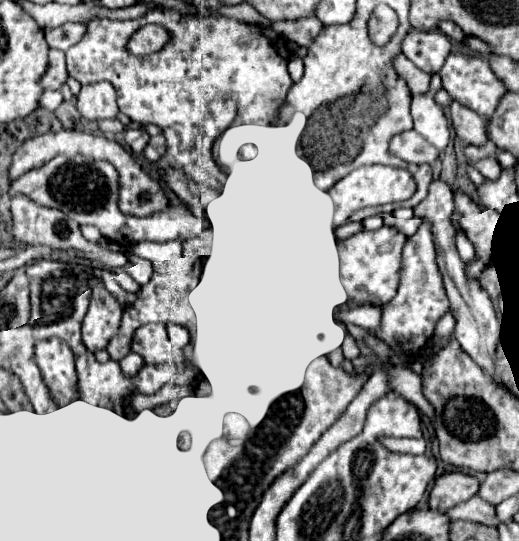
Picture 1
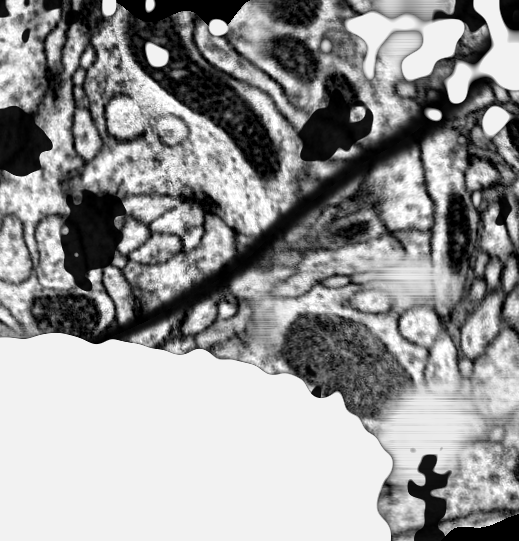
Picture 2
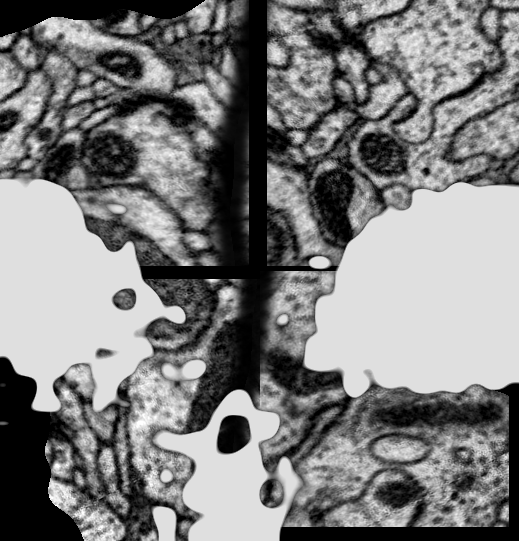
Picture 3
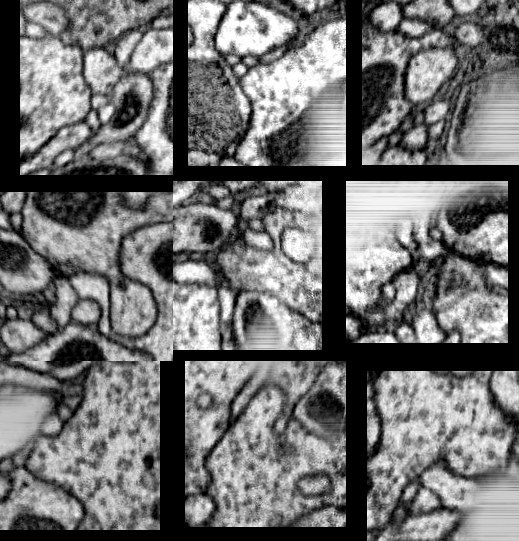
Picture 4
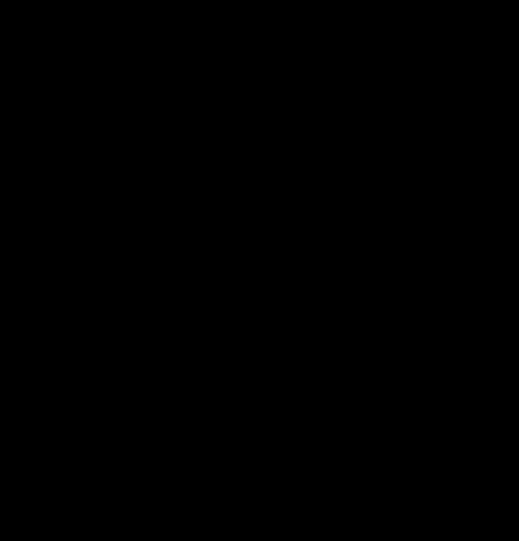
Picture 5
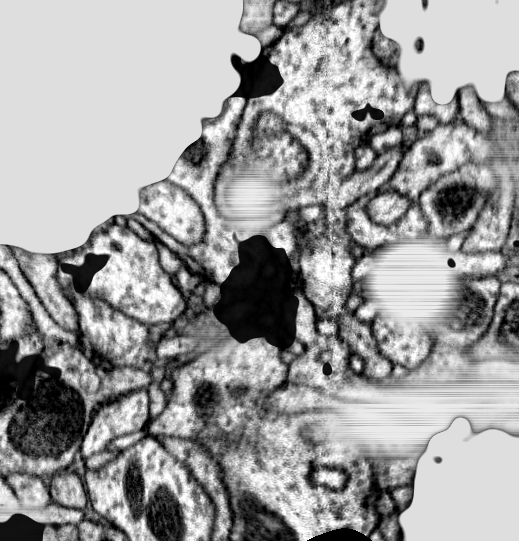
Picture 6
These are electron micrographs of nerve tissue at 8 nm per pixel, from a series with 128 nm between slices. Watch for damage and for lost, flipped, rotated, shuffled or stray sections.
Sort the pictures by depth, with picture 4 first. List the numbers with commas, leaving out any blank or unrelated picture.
4, 3, 2, 1, 6

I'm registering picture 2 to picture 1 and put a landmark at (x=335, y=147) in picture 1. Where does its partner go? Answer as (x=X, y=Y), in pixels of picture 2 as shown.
(x=337, y=340)

